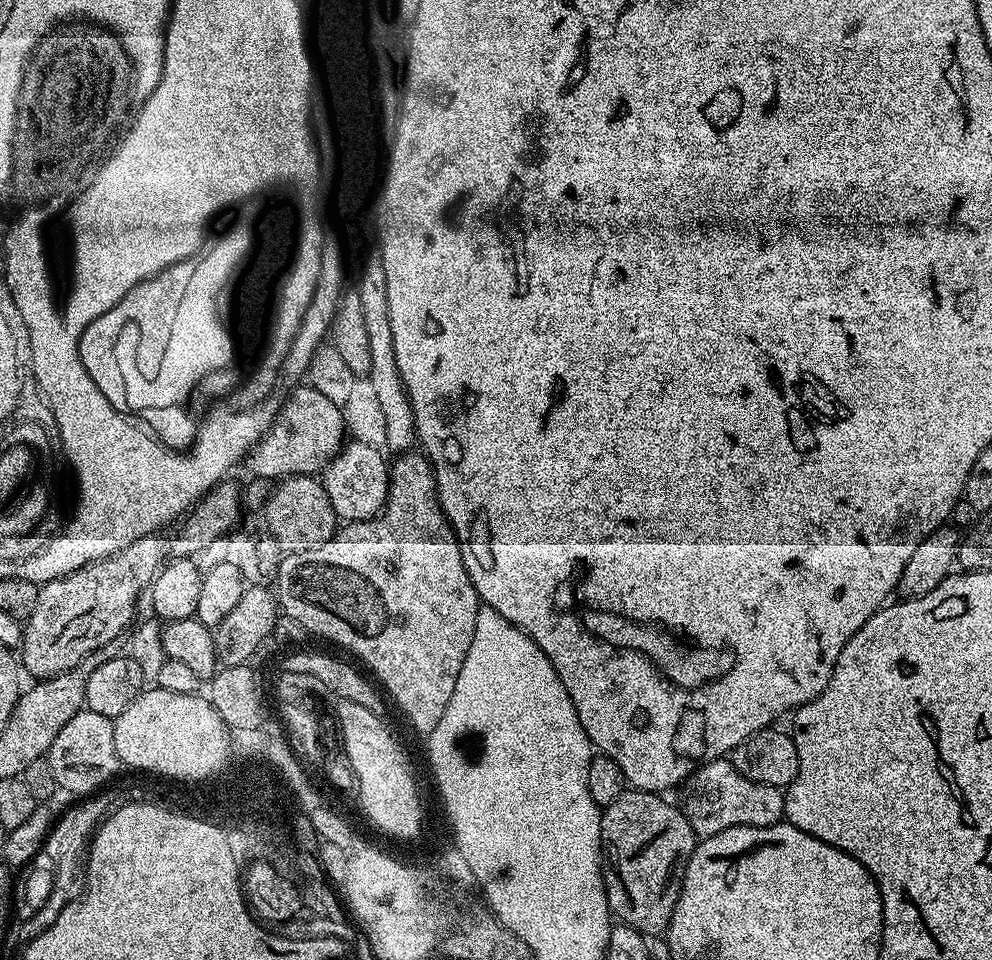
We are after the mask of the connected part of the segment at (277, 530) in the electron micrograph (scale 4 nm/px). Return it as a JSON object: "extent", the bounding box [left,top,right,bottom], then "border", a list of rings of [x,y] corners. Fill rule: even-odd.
{"extent":[262,476,338,552],"border":[[[286,476],[273,487],[268,501],[262,509],[262,517],[266,530],[271,534],[278,546],[285,552],[301,552],[314,550],[314,546],[322,546],[338,527],[338,517],[323,483],[316,476]]]}

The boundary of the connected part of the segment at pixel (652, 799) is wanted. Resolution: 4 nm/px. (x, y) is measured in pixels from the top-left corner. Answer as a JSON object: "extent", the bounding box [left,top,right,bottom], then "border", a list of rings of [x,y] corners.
{"extent":[600,790,698,935],"border":[[[626,790],[600,813],[608,909],[619,923],[650,935],[667,933],[684,884],[684,871],[698,843],[683,811],[664,799],[668,798],[654,792]]]}

